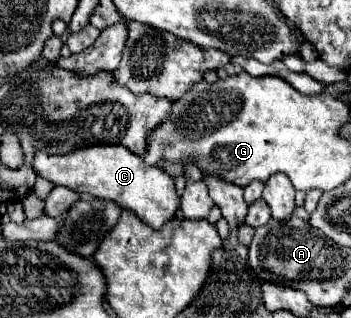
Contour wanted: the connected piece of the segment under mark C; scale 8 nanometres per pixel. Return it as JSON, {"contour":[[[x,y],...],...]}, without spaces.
{"contour":[[[90,146],[86,150],[74,150],[74,154],[46,154],[38,150],[32,160],[34,172],[52,182],[54,186],[66,186],[78,194],[90,194],[94,198],[110,200],[130,212],[152,228],[160,228],[164,222],[176,216],[180,198],[176,194],[172,178],[158,166],[148,166],[140,156],[122,146]]]}

